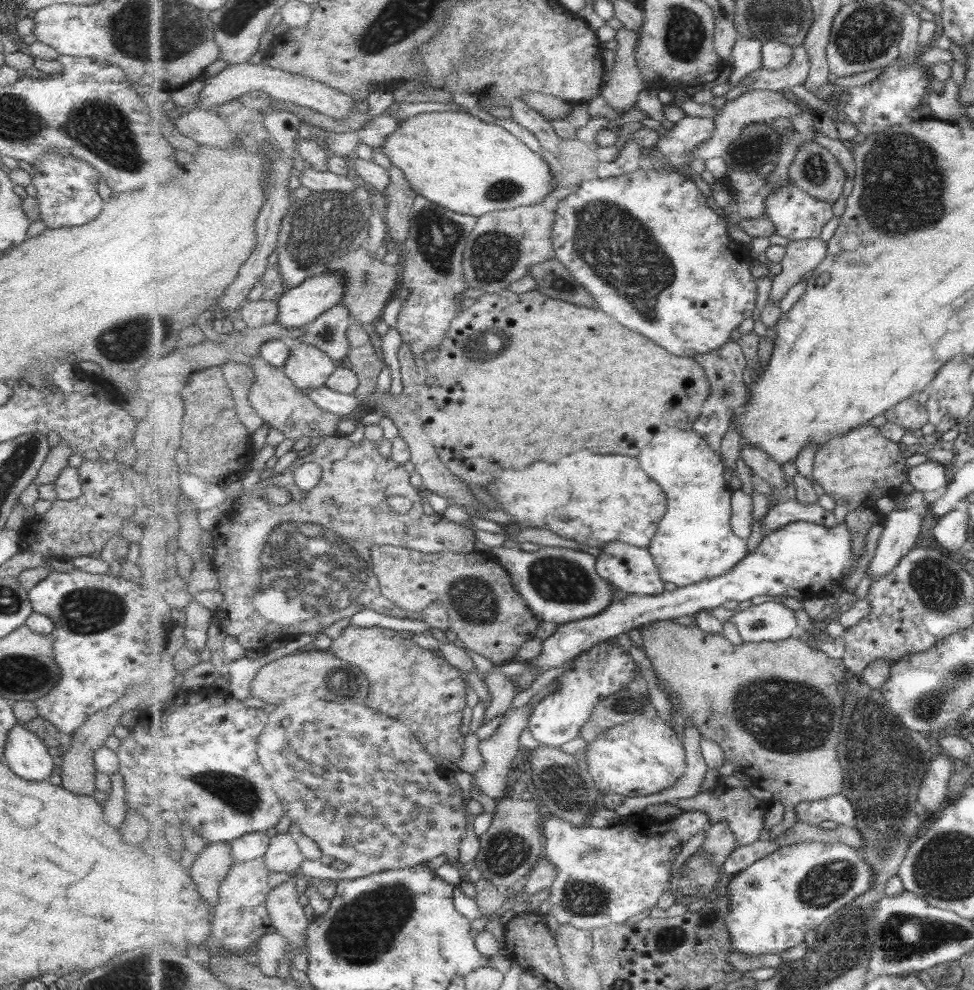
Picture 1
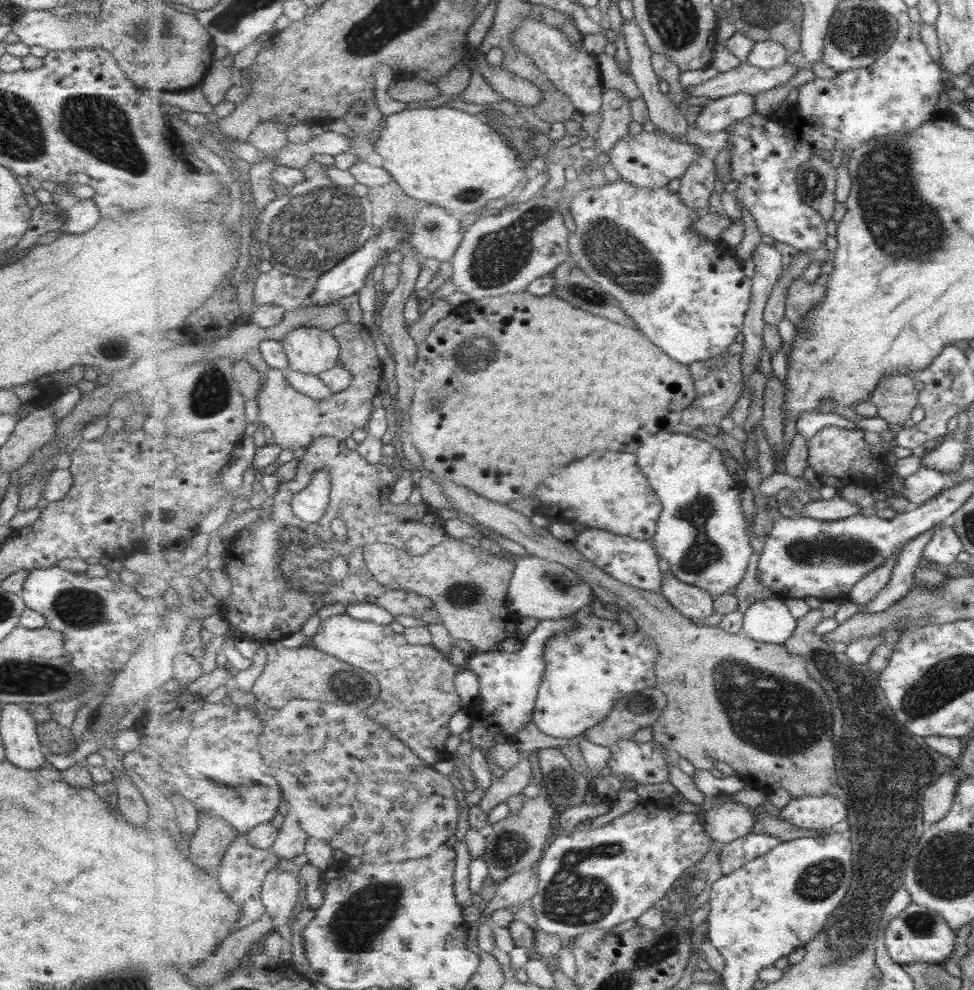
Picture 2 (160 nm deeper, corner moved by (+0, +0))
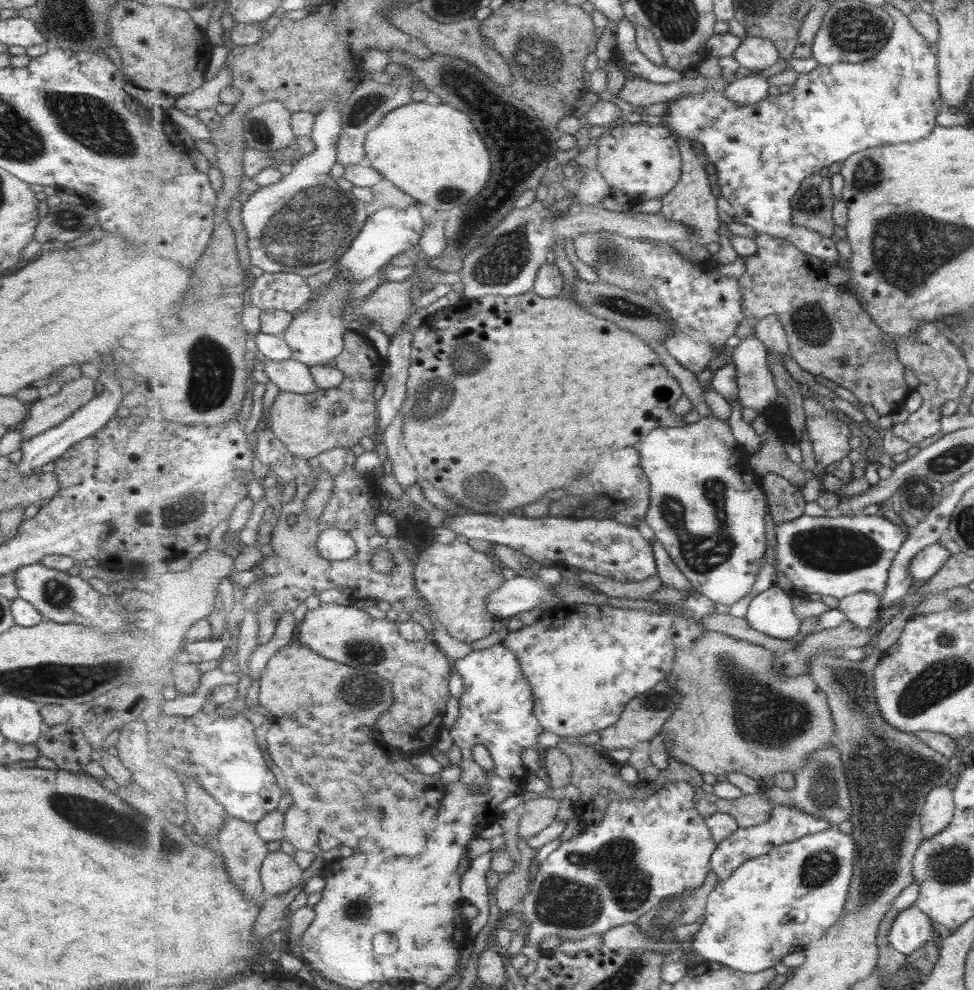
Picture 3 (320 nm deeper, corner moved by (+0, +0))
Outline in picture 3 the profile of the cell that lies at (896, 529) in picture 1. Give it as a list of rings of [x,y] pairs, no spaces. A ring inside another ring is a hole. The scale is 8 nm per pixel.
[[[860,592],[838,599],[838,610],[859,628],[869,628],[883,612],[882,597],[874,592]]]

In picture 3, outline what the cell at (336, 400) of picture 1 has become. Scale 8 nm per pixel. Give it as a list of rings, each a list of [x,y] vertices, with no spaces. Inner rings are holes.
[[[266,359],[264,372],[280,391],[312,393],[319,389],[309,366],[299,360],[292,359],[281,363]]]

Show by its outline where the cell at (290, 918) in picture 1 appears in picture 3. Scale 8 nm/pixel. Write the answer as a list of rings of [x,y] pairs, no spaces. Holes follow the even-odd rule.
[[[281,850],[270,852],[262,864],[262,882],[265,891],[279,896],[295,890],[303,878],[303,869],[294,855]]]

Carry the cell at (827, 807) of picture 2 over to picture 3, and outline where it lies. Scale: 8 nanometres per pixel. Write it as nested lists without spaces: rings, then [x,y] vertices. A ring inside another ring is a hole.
[[[777,804],[774,807],[771,822],[765,822],[765,824],[759,826],[751,826],[751,828],[741,827],[730,838],[723,840],[717,846],[714,857],[711,859],[711,869],[717,872],[719,881],[731,879],[733,872],[744,862],[762,856],[763,854],[771,853],[777,846],[833,828],[835,828],[835,825],[831,821],[827,821],[827,819],[813,817],[813,815],[805,813],[805,811],[796,806]]]

